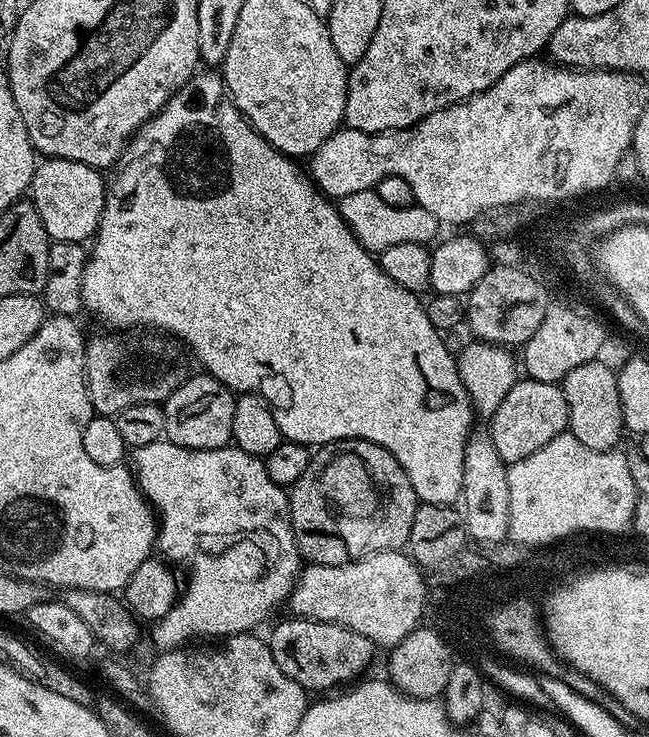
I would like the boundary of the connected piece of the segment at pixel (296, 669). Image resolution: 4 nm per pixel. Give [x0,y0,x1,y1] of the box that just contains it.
[266,619,374,694]

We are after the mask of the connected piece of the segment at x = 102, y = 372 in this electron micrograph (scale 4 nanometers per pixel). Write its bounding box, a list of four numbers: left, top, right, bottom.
[84,334,190,417]

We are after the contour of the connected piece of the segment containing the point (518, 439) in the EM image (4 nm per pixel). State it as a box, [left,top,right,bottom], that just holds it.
[490,379,568,465]

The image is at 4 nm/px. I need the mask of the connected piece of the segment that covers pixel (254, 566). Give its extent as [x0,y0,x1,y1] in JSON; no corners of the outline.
[131,438,302,650]

